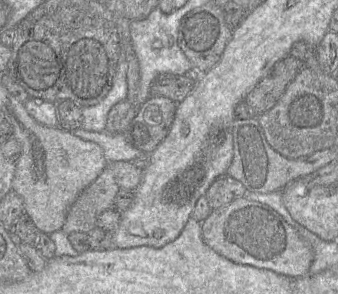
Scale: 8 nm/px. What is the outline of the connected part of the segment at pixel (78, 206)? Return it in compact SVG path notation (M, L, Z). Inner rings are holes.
M107 165L72 204L61 230L66 234L71 232L89 233L97 226L100 214L115 203L119 189L113 171Z

